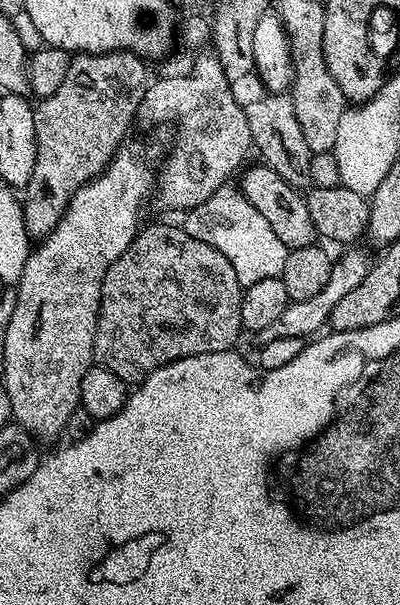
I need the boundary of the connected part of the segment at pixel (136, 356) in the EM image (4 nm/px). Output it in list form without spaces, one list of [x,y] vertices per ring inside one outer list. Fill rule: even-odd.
[[[154,223],[151,227],[143,226],[135,235],[130,248],[107,269],[102,282],[102,304],[98,310],[98,328],[94,334],[94,357],[97,366],[116,373],[116,377],[120,377],[127,385],[138,385],[156,369],[174,363],[178,359],[231,350],[235,346],[234,342],[237,341],[238,334],[243,334],[244,331],[240,321],[240,301],[243,290],[242,282],[236,277],[236,269],[232,269],[228,257],[212,249],[212,245],[204,245],[204,241],[196,241],[196,237],[192,237],[185,226],[173,227],[170,223]]]

